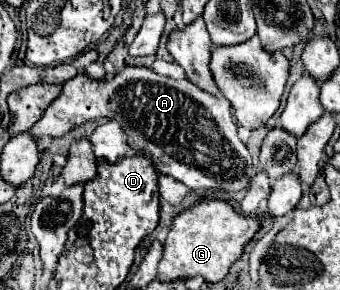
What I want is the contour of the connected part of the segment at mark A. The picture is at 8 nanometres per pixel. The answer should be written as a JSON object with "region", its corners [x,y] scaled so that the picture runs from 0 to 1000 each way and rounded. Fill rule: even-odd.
{"region":[[[371,228],[335,269],[300,283],[259,269],[253,255],[218,262],[218,276],[188,290],[182,324],[135,372],[129,400],[88,455],[106,476],[129,462],[171,476],[212,441],[300,400],[347,414],[376,469],[382,510],[441,531],[471,600],[529,621],[565,662],[706,662],[735,641],[735,614],[759,593],[729,510],[700,476],[682,366],[659,331],[606,324],[547,269],[482,269],[435,234]]]}

